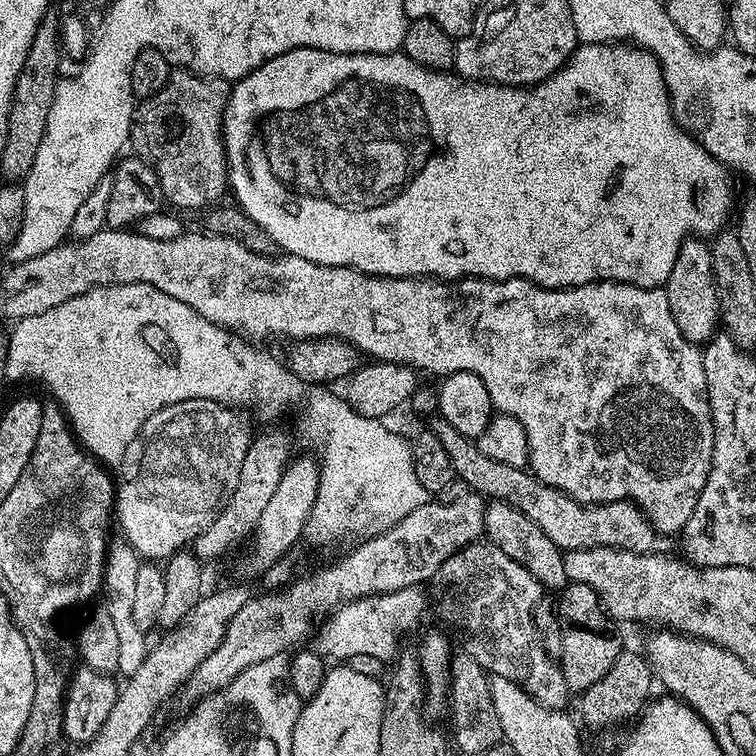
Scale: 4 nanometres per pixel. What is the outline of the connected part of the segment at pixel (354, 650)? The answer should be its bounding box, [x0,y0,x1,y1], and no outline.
[319,585,428,664]

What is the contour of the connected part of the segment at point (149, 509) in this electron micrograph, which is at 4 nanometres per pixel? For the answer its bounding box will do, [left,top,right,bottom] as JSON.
[114,400,250,562]

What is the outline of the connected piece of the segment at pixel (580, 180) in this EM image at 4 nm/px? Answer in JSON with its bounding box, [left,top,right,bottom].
[222,42,734,288]

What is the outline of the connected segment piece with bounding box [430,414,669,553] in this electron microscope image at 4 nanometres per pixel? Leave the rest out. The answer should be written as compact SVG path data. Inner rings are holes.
M439 414L431 417L430 431L442 442L450 457L450 466L455 479L464 483L465 489L488 500L501 500L526 514L530 522L535 522L546 538L554 542L564 552L573 552L579 548L625 548L631 552L667 553L667 535L656 531L643 510L630 500L615 500L609 504L580 504L562 490L546 486L531 471L524 468L506 466L506 462L494 462L486 458L482 450L471 439L463 436Z

